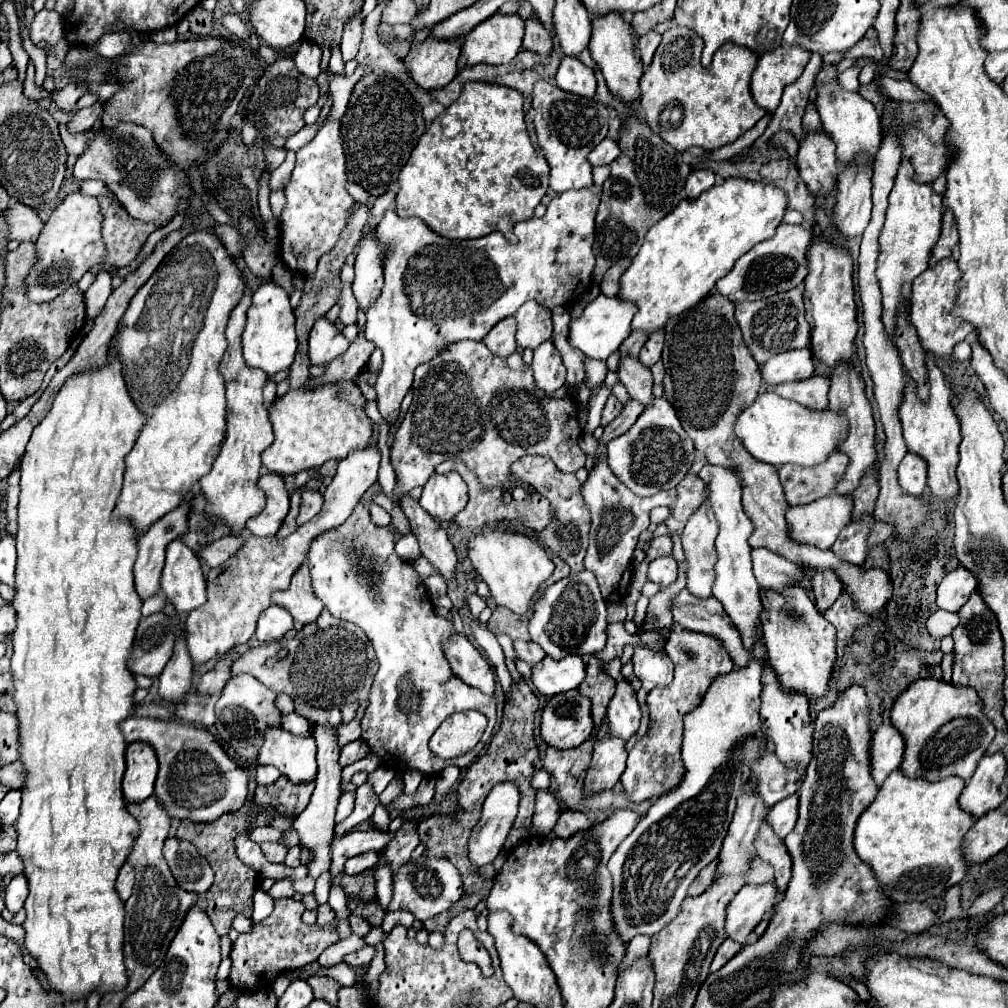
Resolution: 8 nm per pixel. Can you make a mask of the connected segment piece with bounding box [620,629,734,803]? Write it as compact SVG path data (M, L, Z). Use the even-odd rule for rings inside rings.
M670 631L664 651L674 663L674 681L664 689L652 689L648 693L650 731L628 753L626 771L620 777L628 799L634 803L660 797L680 783L684 775L680 759L684 715L702 701L708 685L718 673L728 673L734 667L728 651L720 641L712 639L712 635L700 635L696 631Z

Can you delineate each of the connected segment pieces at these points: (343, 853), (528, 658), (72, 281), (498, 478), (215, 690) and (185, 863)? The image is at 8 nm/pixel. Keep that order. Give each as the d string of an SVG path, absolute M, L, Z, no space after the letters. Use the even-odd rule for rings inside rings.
M354 829L346 833L344 837L336 837L332 841L332 867L330 873L336 875L344 874L344 865L348 857L366 853L366 851L380 851L392 841L392 833L384 833L378 829L368 829L360 831Z
M514 641L514 651L516 657L524 659L530 667L534 667L536 663L540 663L540 659L546 657L546 653L532 641Z
M78 191L70 193L54 209L50 219L44 223L38 241L34 243L38 261L34 263L32 271L28 273L24 281L28 299L32 299L34 303L52 301L54 297L62 295L68 287L76 285L92 265L104 259L100 223L102 223L102 211L100 211L98 199L80 195Z
M460 341L442 351L432 361L418 365L412 383L412 405L402 417L396 441L392 445L392 467L396 469L396 497L412 491L418 485L424 485L436 465L448 459L460 459L466 467L480 479L482 487L502 487L510 479L510 467L516 459L524 455L542 455L550 457L560 471L576 473L584 467L586 455L578 447L582 429L578 425L578 409L570 397L550 399L534 383L532 369L524 365L520 353L510 357L494 355L482 341Z
M230 657L220 659L220 663L212 671L208 671L200 677L200 683L198 683L196 691L200 695L218 695L224 689L226 679L230 677L230 663L232 663Z
M168 837L164 841L164 859L178 879L178 885L192 893L206 893L214 881L214 871L208 861L188 841Z

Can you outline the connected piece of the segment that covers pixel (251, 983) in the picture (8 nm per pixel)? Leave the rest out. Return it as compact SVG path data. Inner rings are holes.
M276 899L274 911L260 923L252 923L250 933L242 933L234 945L232 945L232 969L230 969L230 985L234 989L254 993L254 991L272 991L272 983L276 977L280 977L284 971L300 969L304 965L310 965L318 959L318 955L340 941L336 931L336 921L322 927L318 925L306 925L302 923L304 905L294 899Z

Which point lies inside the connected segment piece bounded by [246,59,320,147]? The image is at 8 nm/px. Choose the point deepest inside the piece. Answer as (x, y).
(283, 94)

